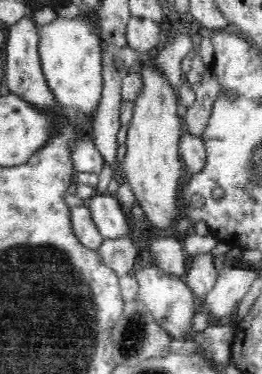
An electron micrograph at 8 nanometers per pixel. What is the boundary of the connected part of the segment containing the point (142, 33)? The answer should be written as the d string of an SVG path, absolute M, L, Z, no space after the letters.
M131 16L126 29L128 47L150 55L161 40L161 26L156 19Z

